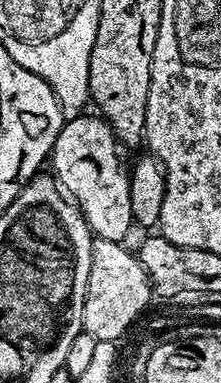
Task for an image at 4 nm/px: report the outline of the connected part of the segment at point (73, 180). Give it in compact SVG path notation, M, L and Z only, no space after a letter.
M82 115L62 124L49 159L62 190L78 205L96 238L124 242L134 219L131 215L129 171L124 167L117 138L104 118Z

